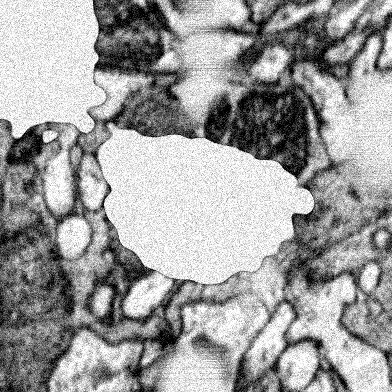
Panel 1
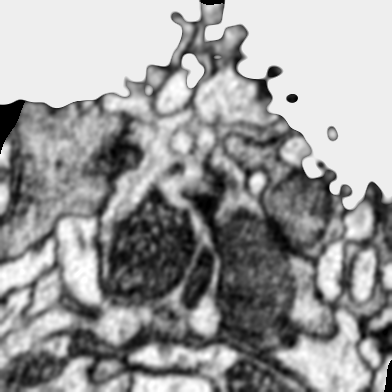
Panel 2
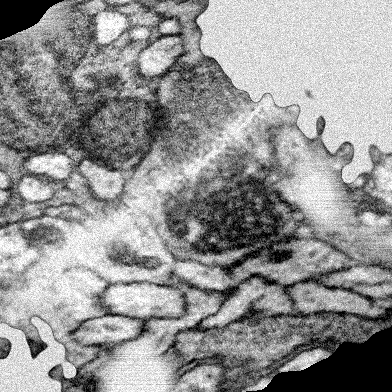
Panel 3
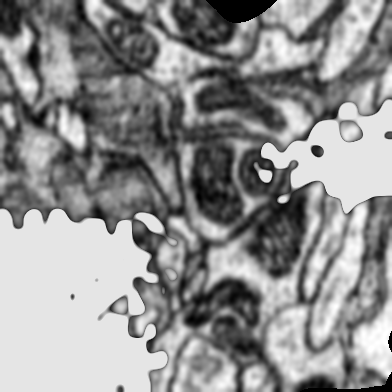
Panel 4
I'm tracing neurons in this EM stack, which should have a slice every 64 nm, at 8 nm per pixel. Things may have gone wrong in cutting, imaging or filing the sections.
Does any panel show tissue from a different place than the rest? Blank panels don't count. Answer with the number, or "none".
none

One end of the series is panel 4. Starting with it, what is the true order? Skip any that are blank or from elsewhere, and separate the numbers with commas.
4, 3, 2, 1

